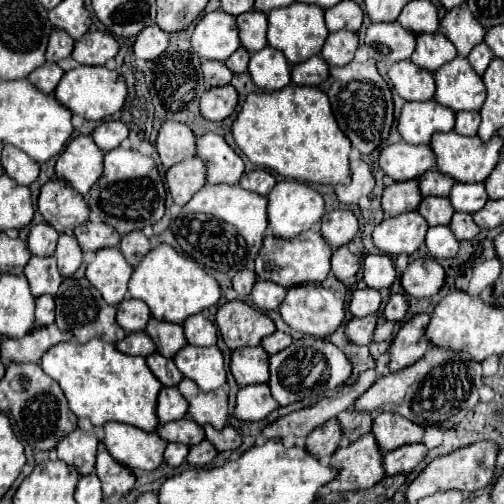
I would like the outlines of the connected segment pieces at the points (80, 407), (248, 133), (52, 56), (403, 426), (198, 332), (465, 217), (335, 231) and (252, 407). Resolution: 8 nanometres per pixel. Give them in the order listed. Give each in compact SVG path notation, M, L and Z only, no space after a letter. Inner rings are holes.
M92 338L86 344L60 342L52 346L42 356L40 366L60 384L64 396L68 398L70 410L78 418L88 418L94 426L102 426L106 422L124 422L146 432L156 430L156 398L162 384L156 380L142 356L122 354L106 340Z
M288 84L276 92L250 94L232 124L232 132L240 150L254 164L272 168L282 176L332 186L352 178L348 160L352 144L338 128L328 96L320 88Z
M54 28L50 34L48 50L46 50L46 60L48 62L58 62L62 58L68 58L74 50L74 40L68 36L68 32Z
M382 412L374 418L372 434L380 452L392 452L404 444L418 444L424 436L424 428L392 412Z
M192 314L184 322L184 332L186 332L188 344L194 344L194 346L216 344L216 326L204 314Z
M456 212L452 216L450 228L458 240L472 240L480 232L480 228L472 220L472 214L466 214L466 212Z
M334 210L326 212L324 220L320 222L320 232L332 244L332 248L340 248L348 244L358 234L360 222L358 218L348 210Z
M268 384L246 386L238 392L234 416L240 420L264 420L280 404L272 398Z

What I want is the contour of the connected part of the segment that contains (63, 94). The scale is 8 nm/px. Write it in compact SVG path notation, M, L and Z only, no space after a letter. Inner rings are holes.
M78 66L62 76L54 94L58 96L60 104L64 104L74 114L84 116L86 120L104 120L124 106L128 88L126 80L116 70L110 70L106 66Z

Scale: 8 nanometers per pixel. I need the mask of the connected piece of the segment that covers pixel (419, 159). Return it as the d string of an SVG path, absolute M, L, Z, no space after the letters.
M396 142L380 152L380 168L396 182L420 178L424 172L436 166L436 156L430 146L414 146L408 142Z

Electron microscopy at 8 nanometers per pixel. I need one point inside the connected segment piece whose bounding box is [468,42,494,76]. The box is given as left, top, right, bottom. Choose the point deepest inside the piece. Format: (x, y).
(480, 57)

